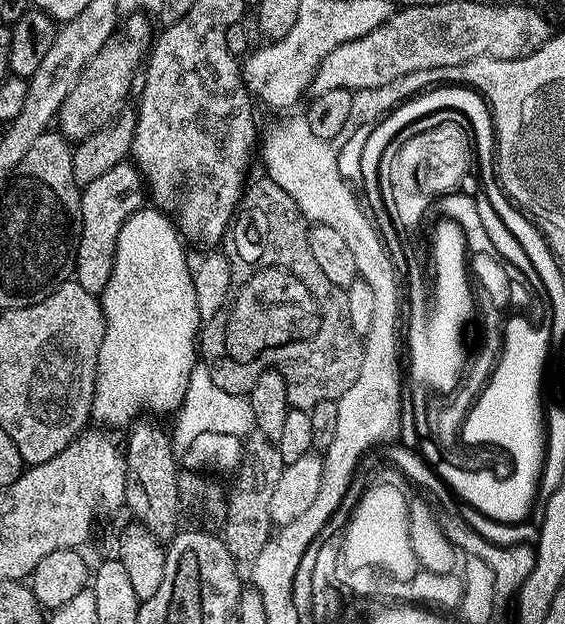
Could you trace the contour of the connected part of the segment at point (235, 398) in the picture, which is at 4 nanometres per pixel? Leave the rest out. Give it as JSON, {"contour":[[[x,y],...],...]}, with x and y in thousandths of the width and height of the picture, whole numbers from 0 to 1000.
{"contour":[[[350,580],[338,593],[331,631],[310,662],[310,671],[313,681],[303,686],[303,700],[313,721],[338,715],[338,707],[352,702],[352,696],[416,696],[432,702],[451,686],[439,639],[423,631],[402,631],[402,625],[381,619],[370,588],[359,580]]]}

